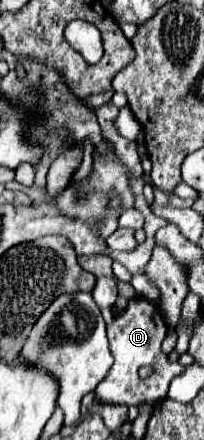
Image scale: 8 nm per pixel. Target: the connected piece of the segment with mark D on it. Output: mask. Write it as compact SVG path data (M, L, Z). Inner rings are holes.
M132 298L128 302L128 308L124 314L120 314L114 324L108 326L108 340L110 350L114 356L114 364L106 376L94 390L96 402L100 404L126 404L126 406L138 406L142 402L156 404L158 400L166 398L166 390L170 380L182 372L182 364L170 362L166 354L162 354L160 344L166 336L166 322L158 310L156 304L148 302L146 298ZM142 366L150 366L152 374L148 378L140 378L138 370Z

